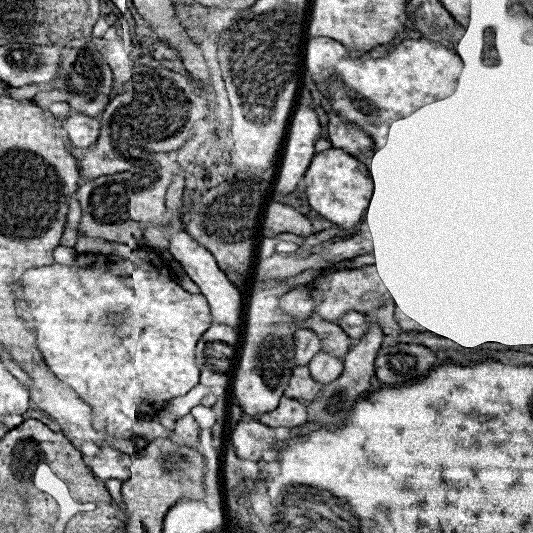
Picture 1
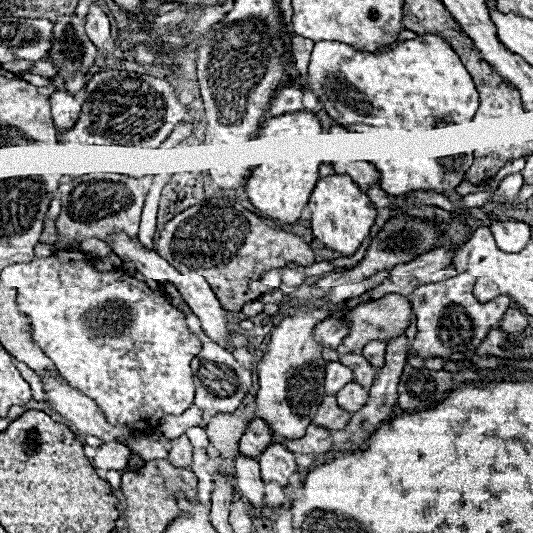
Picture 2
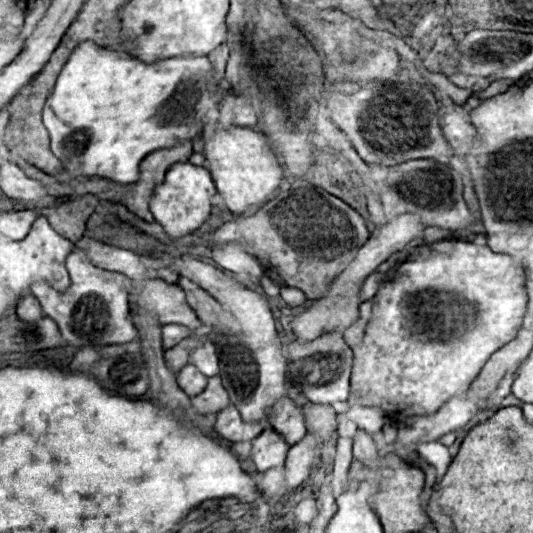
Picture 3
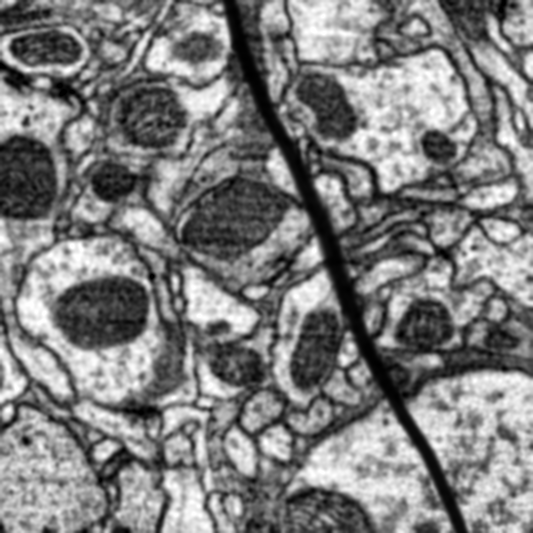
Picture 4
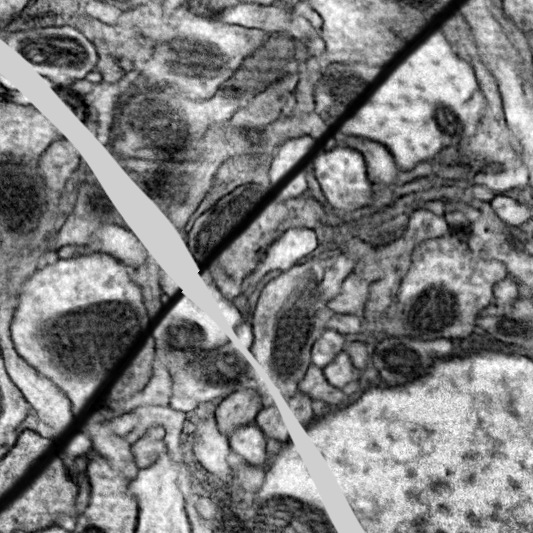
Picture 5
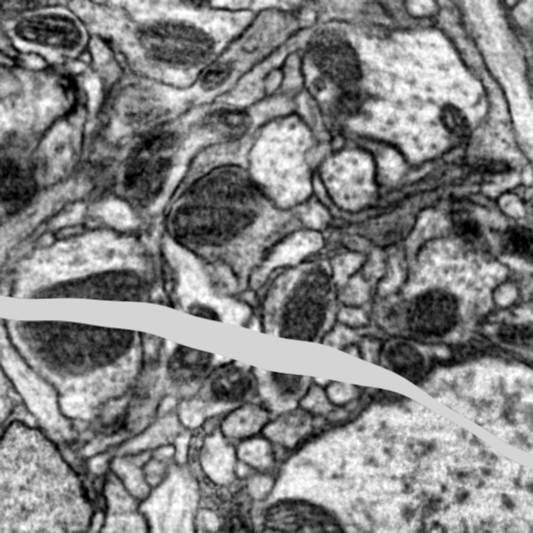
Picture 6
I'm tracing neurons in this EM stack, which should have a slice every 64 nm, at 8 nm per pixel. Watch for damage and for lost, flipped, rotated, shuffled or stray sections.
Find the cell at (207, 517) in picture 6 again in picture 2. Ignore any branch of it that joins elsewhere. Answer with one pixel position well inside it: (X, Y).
(242, 523)

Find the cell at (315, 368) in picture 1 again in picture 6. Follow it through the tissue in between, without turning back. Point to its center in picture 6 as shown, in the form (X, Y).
(343, 390)

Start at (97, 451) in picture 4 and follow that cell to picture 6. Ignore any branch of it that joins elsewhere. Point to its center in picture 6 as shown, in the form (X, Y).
(97, 464)

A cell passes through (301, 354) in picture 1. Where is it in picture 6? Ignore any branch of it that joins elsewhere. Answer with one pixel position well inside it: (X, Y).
(341, 336)

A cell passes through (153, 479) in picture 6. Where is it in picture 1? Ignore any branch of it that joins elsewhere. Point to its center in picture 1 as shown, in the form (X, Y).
(189, 433)

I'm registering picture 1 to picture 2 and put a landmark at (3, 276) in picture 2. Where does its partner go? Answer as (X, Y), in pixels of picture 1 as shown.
(22, 280)

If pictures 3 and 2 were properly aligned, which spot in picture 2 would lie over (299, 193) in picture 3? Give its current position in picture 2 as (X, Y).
(224, 205)

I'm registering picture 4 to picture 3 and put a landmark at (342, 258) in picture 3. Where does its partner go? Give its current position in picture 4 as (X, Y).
(203, 253)

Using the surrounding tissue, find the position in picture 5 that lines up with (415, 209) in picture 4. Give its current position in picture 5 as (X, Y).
(431, 186)

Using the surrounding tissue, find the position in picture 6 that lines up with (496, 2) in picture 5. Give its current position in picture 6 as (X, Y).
(504, 13)

